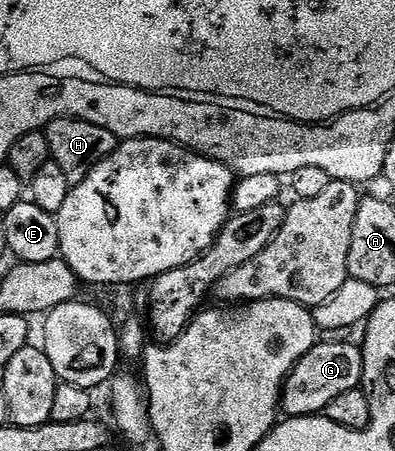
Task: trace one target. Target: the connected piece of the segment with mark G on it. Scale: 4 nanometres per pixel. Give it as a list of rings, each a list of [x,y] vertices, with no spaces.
[[[326,339],[323,343],[315,343],[309,351],[295,363],[294,369],[286,376],[282,385],[280,409],[286,417],[313,417],[325,414],[328,403],[336,399],[336,395],[344,395],[344,391],[352,391],[362,384],[362,350],[357,344],[349,345],[342,339]]]

